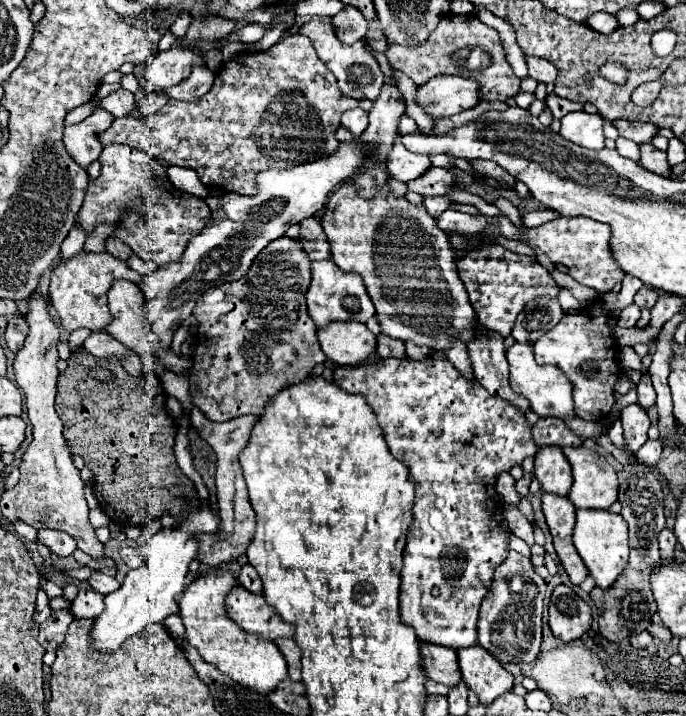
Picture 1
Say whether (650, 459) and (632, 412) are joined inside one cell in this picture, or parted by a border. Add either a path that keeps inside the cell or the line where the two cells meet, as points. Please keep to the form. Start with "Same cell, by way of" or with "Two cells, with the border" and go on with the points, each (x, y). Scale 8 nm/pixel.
Two cells, with the border (635, 453), (638, 452), (638, 450), (649, 440)

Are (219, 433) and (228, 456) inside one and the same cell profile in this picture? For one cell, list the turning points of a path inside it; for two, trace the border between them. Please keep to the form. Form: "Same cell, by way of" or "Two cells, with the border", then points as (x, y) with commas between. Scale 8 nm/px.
Same cell, by way of (224, 450)

